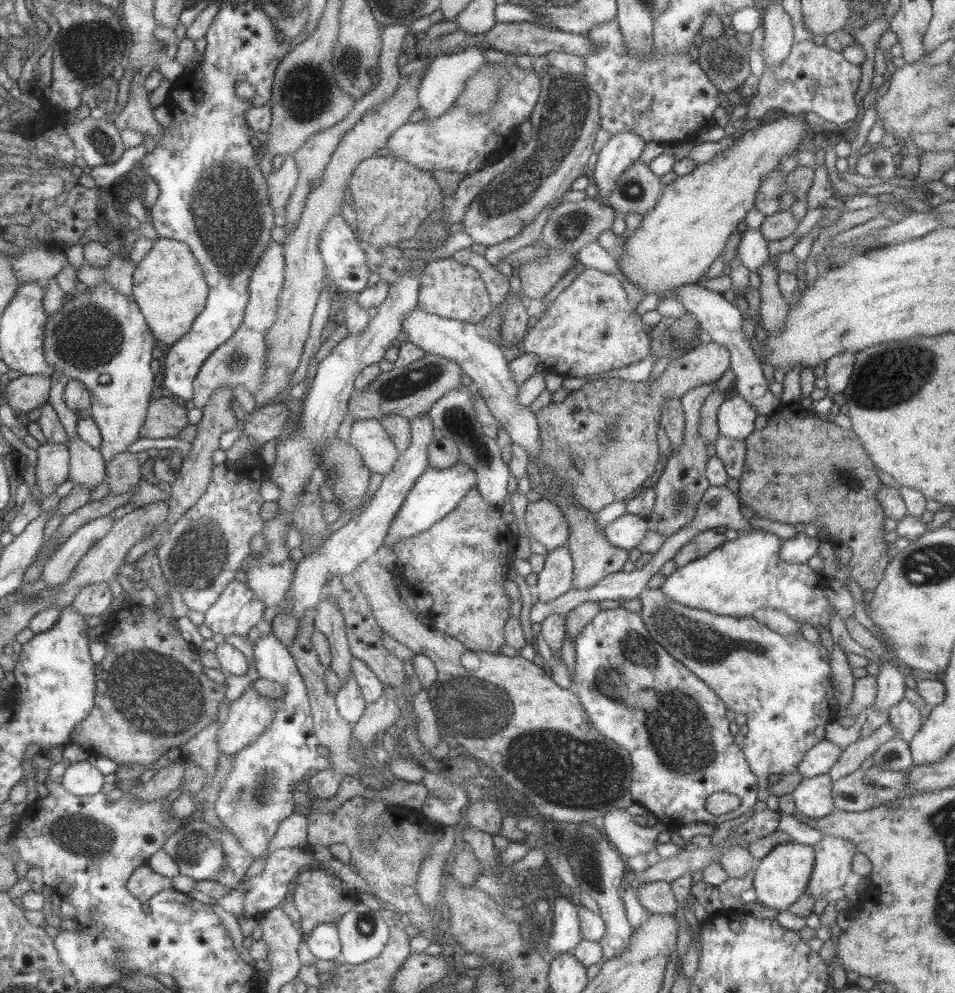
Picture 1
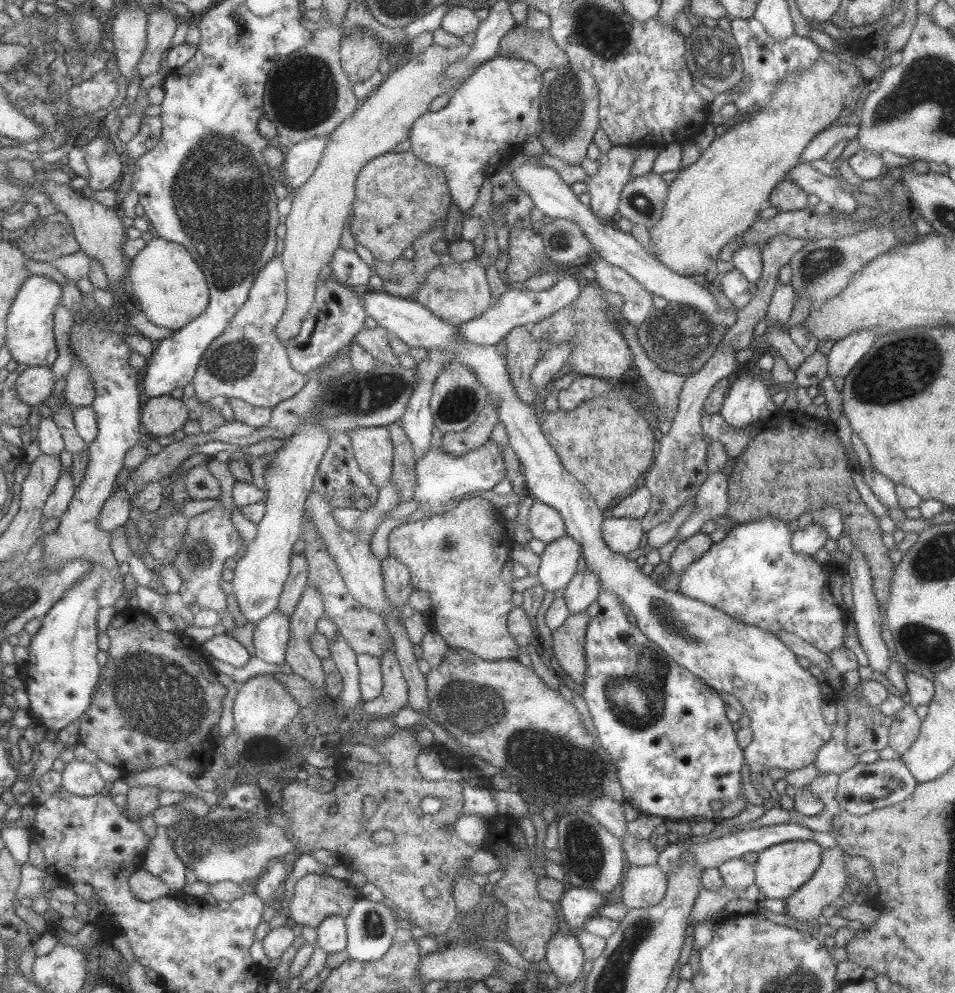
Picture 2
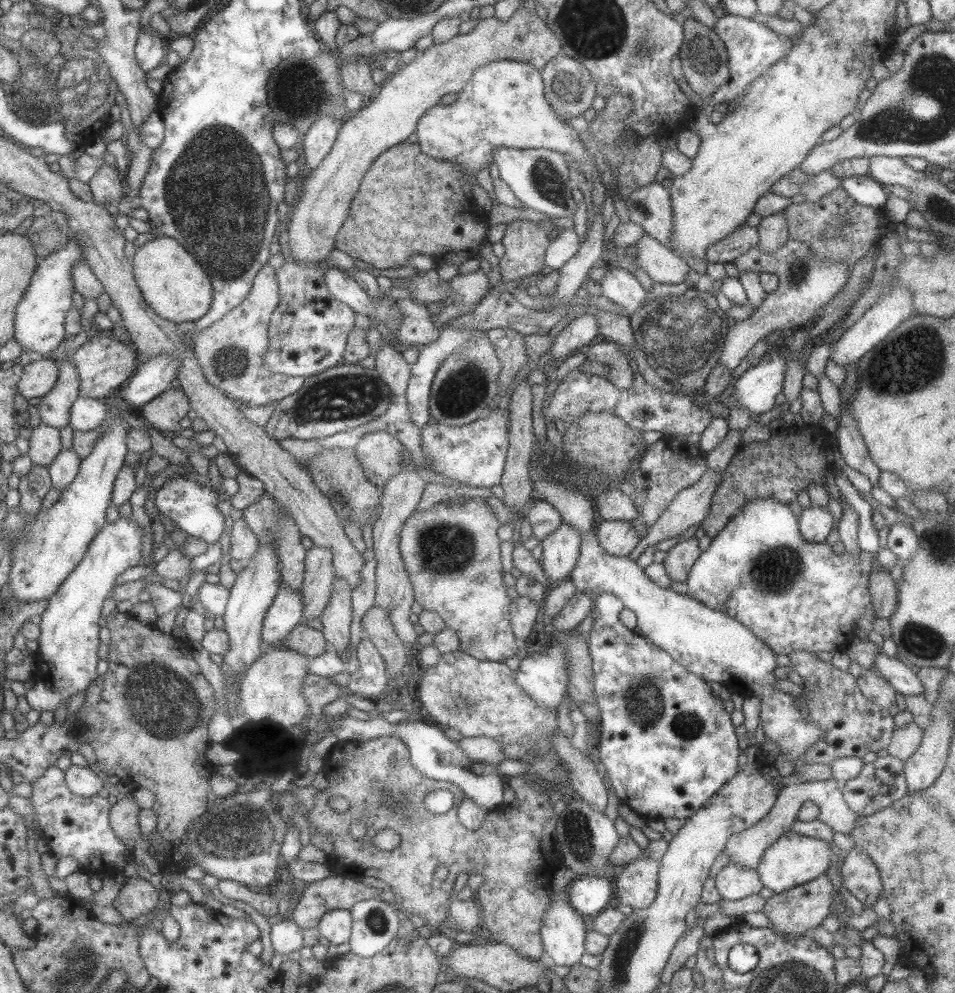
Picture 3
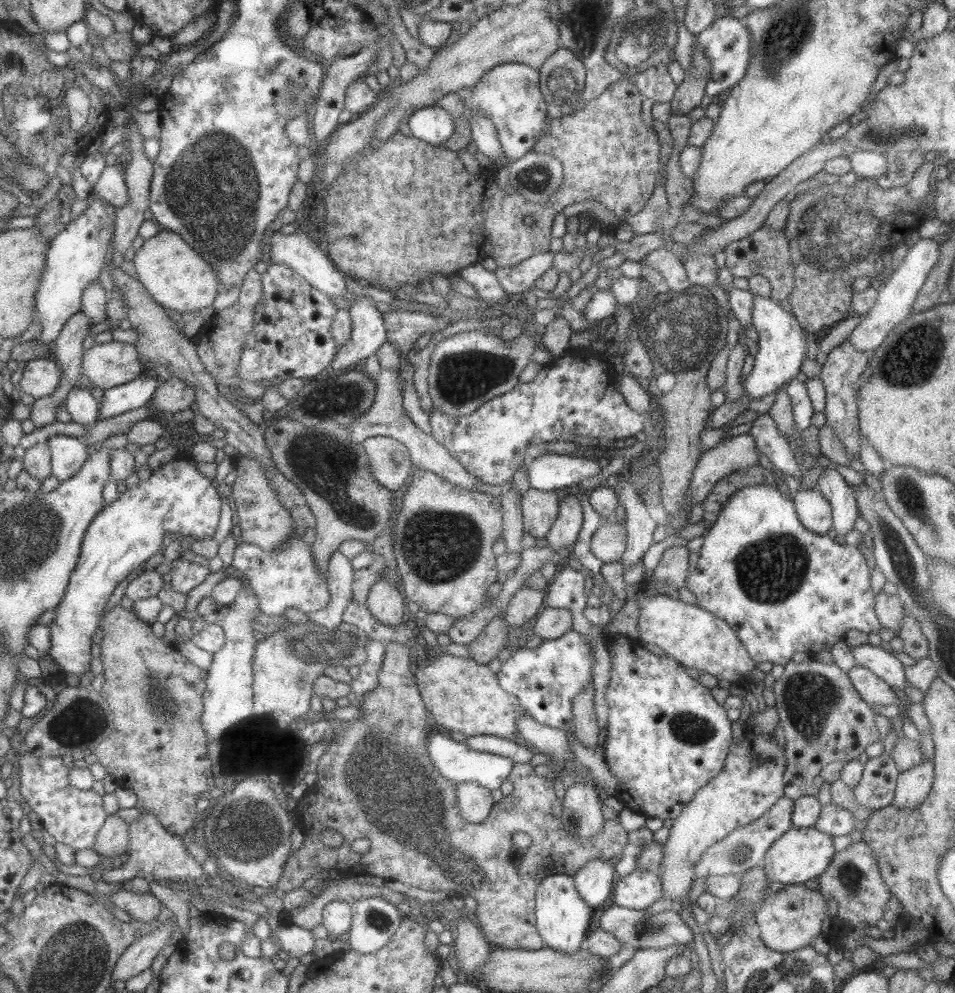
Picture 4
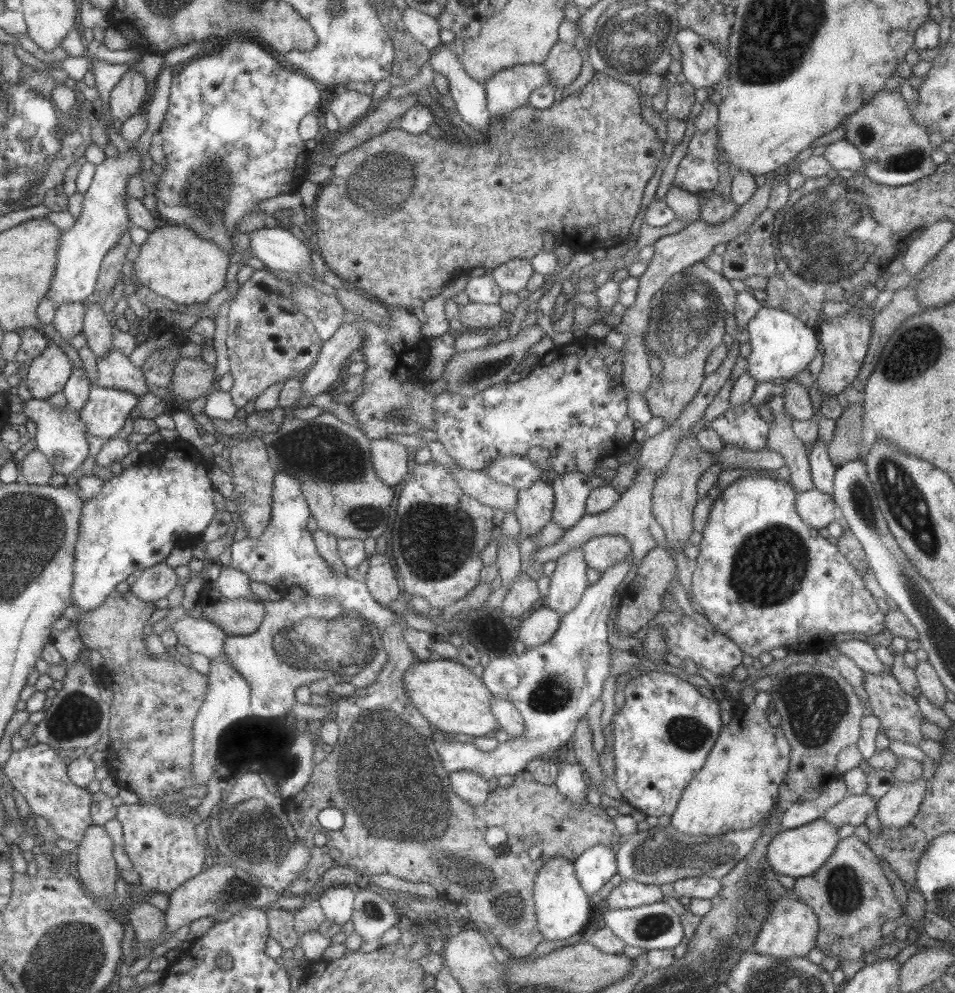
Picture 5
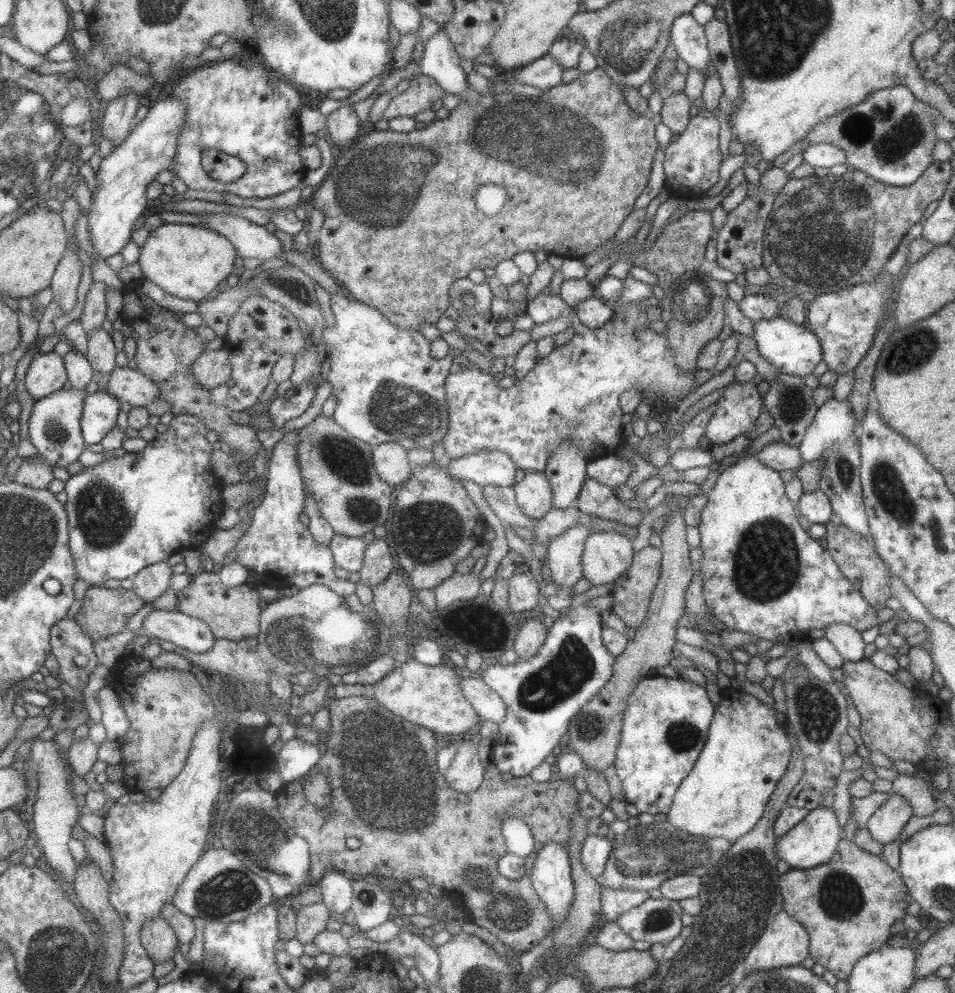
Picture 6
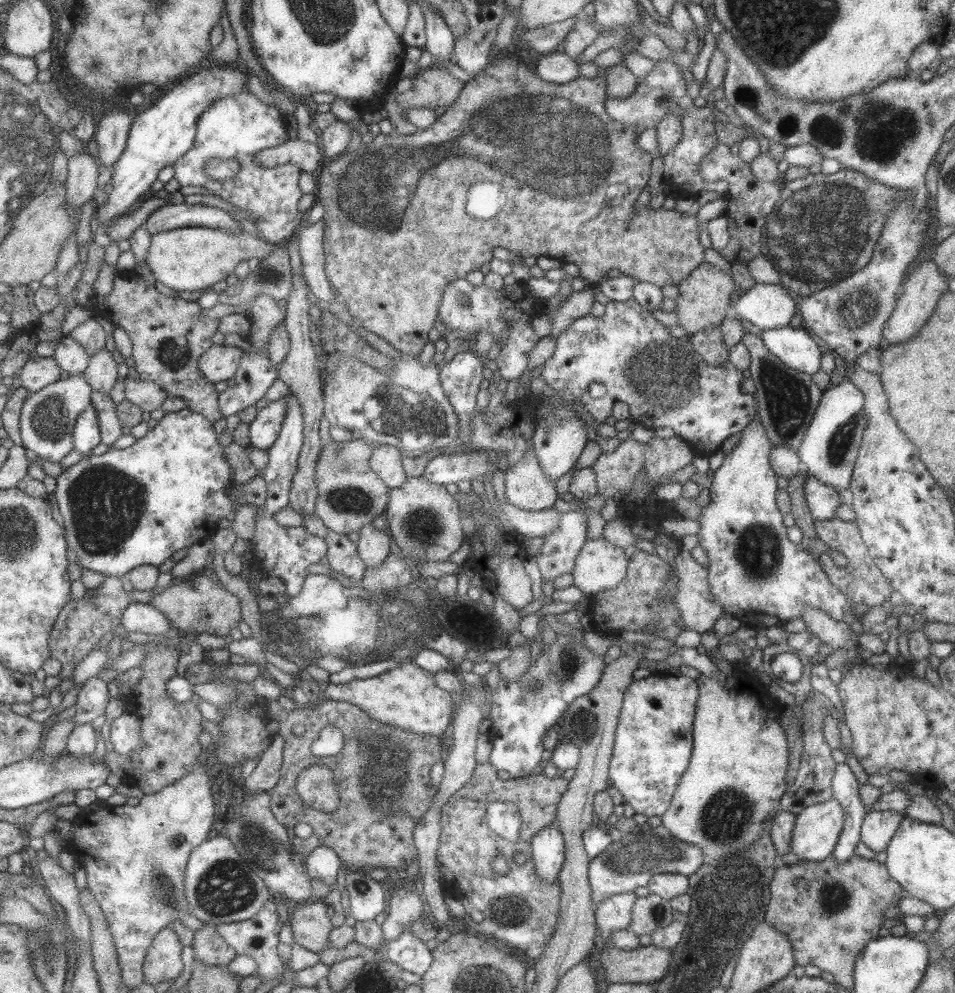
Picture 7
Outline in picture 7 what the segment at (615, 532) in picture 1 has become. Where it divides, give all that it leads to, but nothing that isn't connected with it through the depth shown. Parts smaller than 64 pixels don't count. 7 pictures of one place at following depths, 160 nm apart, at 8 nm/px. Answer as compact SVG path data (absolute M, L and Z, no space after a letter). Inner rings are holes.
M589 539L582 544L570 573L572 574L572 585L583 591L584 596L593 596L597 592L615 588L619 582L624 580L628 563L628 557L623 553L621 547L617 547L605 539Z

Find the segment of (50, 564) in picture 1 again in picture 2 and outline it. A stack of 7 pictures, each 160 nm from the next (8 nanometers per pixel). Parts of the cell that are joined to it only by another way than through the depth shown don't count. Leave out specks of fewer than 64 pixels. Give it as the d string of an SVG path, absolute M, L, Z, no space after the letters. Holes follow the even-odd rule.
M115 486L114 491L103 503L101 512L97 517L98 527L108 533L116 526L123 526L129 516L128 492L125 487Z

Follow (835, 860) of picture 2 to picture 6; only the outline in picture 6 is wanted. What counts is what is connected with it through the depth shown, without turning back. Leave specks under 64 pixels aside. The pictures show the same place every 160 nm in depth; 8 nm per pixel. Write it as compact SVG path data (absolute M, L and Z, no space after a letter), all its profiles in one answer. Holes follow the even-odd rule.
M782 910L774 914L772 922L757 937L755 944L749 949L744 962L743 972L750 974L754 970L771 970L782 966L795 966L808 956L808 934L803 925L791 918Z

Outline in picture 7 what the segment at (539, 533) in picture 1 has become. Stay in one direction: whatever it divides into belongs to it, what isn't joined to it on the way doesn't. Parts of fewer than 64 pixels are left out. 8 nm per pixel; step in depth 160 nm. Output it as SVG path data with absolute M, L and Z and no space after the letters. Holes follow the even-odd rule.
M529 451L520 461L504 465L503 492L506 500L524 511L542 511L557 500L554 482L541 470L537 457Z

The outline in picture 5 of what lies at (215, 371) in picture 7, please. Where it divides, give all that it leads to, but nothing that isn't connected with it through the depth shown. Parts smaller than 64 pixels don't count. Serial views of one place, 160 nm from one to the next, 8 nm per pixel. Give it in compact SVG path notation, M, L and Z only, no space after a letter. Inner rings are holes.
M179 357L170 382L173 399L190 402L203 396L216 380L213 370L214 366L205 361Z

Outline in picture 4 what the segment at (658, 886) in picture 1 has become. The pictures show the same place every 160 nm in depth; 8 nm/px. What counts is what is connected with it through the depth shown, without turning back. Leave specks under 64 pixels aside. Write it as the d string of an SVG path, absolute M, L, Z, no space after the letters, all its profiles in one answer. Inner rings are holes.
M635 868L625 877L617 877L613 885L613 905L644 910L664 896L661 880L652 872Z

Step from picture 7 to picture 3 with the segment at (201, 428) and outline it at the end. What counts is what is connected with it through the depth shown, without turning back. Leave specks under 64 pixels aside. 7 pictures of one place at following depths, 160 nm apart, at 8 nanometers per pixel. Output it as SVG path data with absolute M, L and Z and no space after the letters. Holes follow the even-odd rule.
M189 478L167 479L155 493L154 505L167 525L176 525L193 538L204 540L209 545L217 541L225 526L224 516L217 508L218 494ZM117 517L113 522L106 522L91 538L83 558L77 563L77 566L73 567L61 586L58 586L57 593L47 600L47 608L36 620L40 629L40 636L37 639L39 649L36 657L45 664L43 668L39 668L41 672L37 673L41 681L43 678L47 680L47 685L39 681L25 692L25 699L31 709L40 713L52 713L61 702L67 700L72 694L85 692L87 686L90 686L91 682L99 677L96 665L99 660L97 647L100 642L98 638L100 627L97 625L97 621L101 617L102 604L108 598L107 595L115 584L117 576L123 570L127 570L130 566L135 566L141 561L141 536L143 536L143 530L137 525L133 517Z

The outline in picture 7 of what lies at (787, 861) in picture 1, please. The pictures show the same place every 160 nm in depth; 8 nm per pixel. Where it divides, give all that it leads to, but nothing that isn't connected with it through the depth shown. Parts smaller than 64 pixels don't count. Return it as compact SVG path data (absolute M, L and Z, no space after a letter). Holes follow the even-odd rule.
M833 798L806 806L795 815L790 852L801 860L823 861L830 856L843 821L843 807Z

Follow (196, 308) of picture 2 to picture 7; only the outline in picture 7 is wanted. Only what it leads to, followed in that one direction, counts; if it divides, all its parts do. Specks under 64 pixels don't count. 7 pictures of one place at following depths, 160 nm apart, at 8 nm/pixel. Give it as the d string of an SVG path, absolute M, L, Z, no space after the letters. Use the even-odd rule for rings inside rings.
M206 226L179 227L151 235L145 261L154 279L173 291L200 291L233 274L242 260L269 256L273 245L244 231L230 233Z

